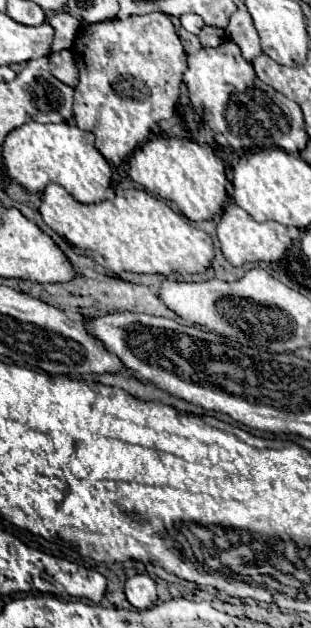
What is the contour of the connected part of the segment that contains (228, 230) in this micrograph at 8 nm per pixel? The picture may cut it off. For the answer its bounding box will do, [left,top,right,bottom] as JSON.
[217,204,292,266]

